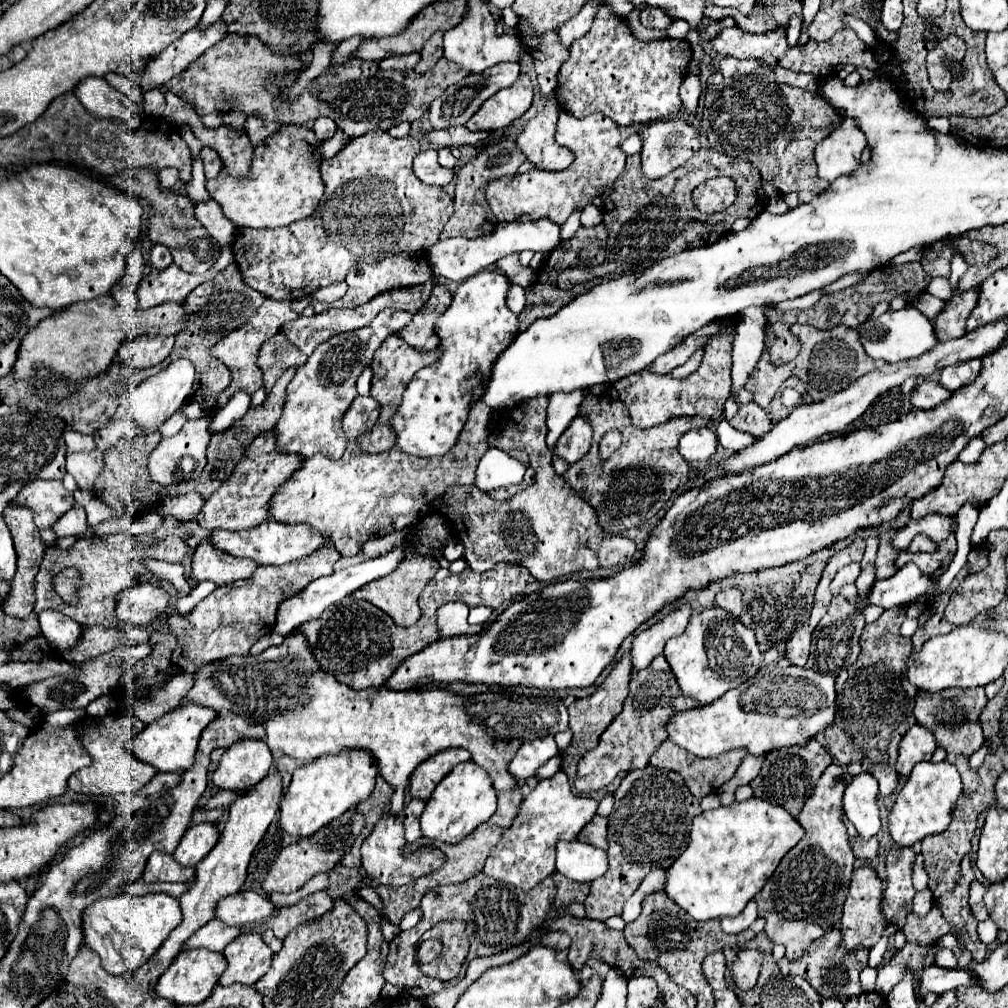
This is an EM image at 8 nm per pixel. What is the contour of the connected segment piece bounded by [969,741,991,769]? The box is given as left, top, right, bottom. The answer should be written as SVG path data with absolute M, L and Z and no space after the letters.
M985 741L985 743L983 743L983 745L981 745L981 747L979 747L971 757L969 757L969 765L971 765L971 769L977 769L977 767L983 763L983 759L987 757L989 745L991 745L991 743L989 743L989 741Z

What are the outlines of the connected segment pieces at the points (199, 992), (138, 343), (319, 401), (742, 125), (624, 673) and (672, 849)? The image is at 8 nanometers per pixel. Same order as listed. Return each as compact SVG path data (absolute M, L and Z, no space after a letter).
M191 949L191 951L181 951L175 961L171 963L171 967L161 975L161 979L157 981L155 991L159 995L163 995L165 999L171 999L177 1005L197 1005L203 1003L211 991L215 989L219 977L223 975L227 967L227 961L221 953L213 953L209 949Z
M141 335L119 349L119 359L131 369L147 369L167 359L175 343L175 335Z
M381 311L371 325L359 331L339 333L327 343L321 343L313 355L301 365L287 387L287 399L283 415L275 427L279 435L279 449L285 453L297 453L309 459L315 453L323 453L331 459L339 459L345 451L345 433L341 429L341 415L347 411L351 401L357 397L355 381L363 367L371 367L373 353L391 335L401 331L411 321L405 311Z
M757 69L755 73L733 79L725 79L719 71L715 71L707 79L703 105L705 109L703 109L701 129L707 133L711 147L717 149L719 153L753 163L761 171L763 179L775 183L779 193L785 195L797 191L799 201L805 203L829 187L827 181L819 181L813 153L817 143L821 143L831 131L835 131L835 127L839 127L839 123L843 123L843 117L821 95L813 95L809 91L795 89L789 85L779 85L769 69Z
M625 653L621 657L621 661L613 667L613 671L607 675L607 679L599 685L599 689L589 695L587 699L581 699L579 703L575 703L575 707L569 707L569 715L571 715L571 731L573 731L573 741L569 745L569 749L563 753L563 771L569 775L571 781L575 781L575 771L577 771L577 763L579 759L597 745L601 733L607 729L607 725L619 715L621 707L623 707L623 701L629 693L629 679L631 679L631 671L633 671L633 665L631 665L631 655Z
M647 765L641 771L629 771L627 777L621 781L619 789L615 791L615 807L609 815L609 837L607 837L609 839L609 849L607 849L609 869L603 877L599 877L591 883L591 891L583 903L587 915L597 921L607 921L613 915L621 915L627 897L631 897L637 891L637 887L641 885L645 875L653 867L663 867L663 869L671 867L673 861L685 851L685 847L689 843L691 821L699 813L701 813L699 799L689 793L689 789L679 773L657 769L651 765Z

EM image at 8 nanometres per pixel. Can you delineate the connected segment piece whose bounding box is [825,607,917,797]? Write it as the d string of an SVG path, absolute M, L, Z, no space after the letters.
M905 607L897 611L885 611L875 623L865 625L861 633L861 655L853 663L851 673L841 671L835 681L837 709L835 721L825 729L827 751L839 761L839 765L849 765L851 761L861 761L863 771L871 773L879 781L879 793L891 795L897 787L897 747L901 737L911 725L915 725L913 705L917 697L917 687L907 681L905 659L911 653L911 639L899 633L905 621Z

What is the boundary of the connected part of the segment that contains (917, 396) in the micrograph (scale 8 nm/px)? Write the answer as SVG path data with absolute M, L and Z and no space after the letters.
M923 381L911 391L911 405L917 409L933 409L947 397L951 397L951 391L947 391L943 385L935 381Z

